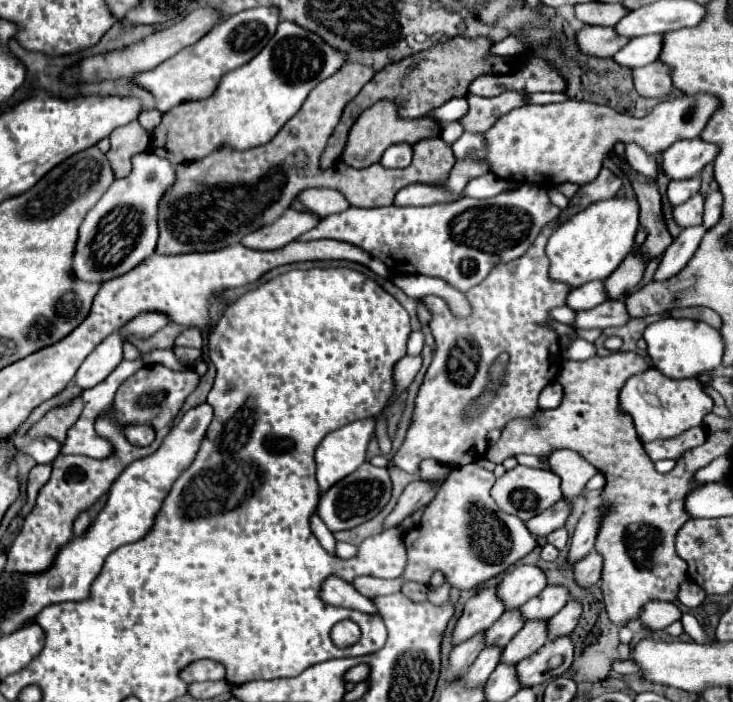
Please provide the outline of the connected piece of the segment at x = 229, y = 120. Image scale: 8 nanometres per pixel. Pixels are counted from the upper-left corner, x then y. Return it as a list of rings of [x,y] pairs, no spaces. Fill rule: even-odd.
[[[283,20],[269,44],[251,62],[223,76],[213,96],[185,102],[165,112],[151,136],[151,150],[161,158],[173,160],[173,164],[183,164],[201,160],[221,146],[233,146],[235,150],[263,146],[301,110],[313,86],[333,76],[345,62],[345,52],[329,48],[321,36]]]

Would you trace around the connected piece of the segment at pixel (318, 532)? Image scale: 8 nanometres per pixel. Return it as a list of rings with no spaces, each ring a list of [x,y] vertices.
[[[317,512],[311,516],[311,532],[317,536],[319,544],[321,544],[329,554],[335,552],[335,538],[333,538],[333,534],[329,532],[329,528],[323,524],[323,520],[319,518]]]

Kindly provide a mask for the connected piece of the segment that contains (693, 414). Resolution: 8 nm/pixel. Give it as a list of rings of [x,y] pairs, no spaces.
[[[647,368],[645,372],[633,374],[621,390],[621,410],[631,414],[635,430],[641,442],[651,442],[659,438],[673,438],[693,426],[699,426],[703,416],[711,412],[713,400],[703,392],[697,378],[673,380],[661,374],[657,368]]]

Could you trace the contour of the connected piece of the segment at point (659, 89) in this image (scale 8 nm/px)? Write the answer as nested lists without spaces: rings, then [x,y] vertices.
[[[655,60],[647,66],[633,70],[633,78],[635,78],[635,88],[641,96],[657,98],[673,92],[671,66],[663,64],[661,60]]]

